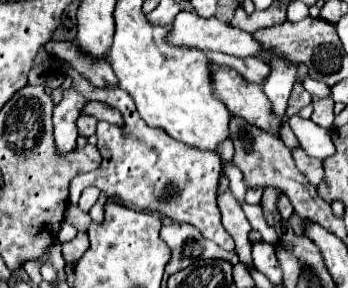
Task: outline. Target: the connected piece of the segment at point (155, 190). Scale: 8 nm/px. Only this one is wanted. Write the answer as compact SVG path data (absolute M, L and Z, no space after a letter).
M44 49L38 53L34 63L42 63L42 61L48 61L50 69L62 75L70 75L72 81L80 81L88 97L92 97L94 101L102 101L114 109L120 109L126 119L126 127L116 127L104 121L98 123L96 137L98 137L98 149L104 161L96 171L82 173L70 183L70 203L72 205L78 205L80 193L86 187L94 185L102 193L106 193L106 197L116 199L132 209L148 211L148 213L162 213L178 223L192 223L210 241L216 241L220 247L228 251L234 249L234 239L222 227L220 209L216 205L218 181L220 181L220 171L222 171L222 159L216 153L200 153L198 149L188 149L186 145L172 141L172 137L168 137L164 131L150 129L138 115L132 97L124 93L124 89L112 89L112 87L98 89L90 85L88 79L80 77L80 73L70 69L66 61L48 57Z

